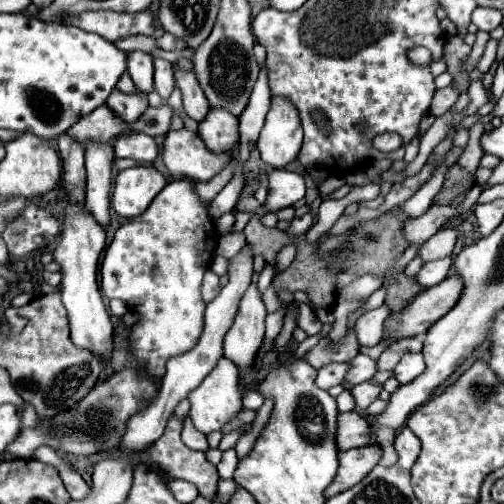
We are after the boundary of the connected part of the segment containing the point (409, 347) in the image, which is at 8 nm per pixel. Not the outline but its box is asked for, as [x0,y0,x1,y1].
[379,336,423,370]

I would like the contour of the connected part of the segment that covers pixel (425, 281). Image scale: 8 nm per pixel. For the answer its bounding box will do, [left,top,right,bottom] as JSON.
[417,258,453,288]

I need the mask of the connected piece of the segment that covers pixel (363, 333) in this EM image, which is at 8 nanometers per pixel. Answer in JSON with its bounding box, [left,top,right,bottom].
[355,306,389,346]

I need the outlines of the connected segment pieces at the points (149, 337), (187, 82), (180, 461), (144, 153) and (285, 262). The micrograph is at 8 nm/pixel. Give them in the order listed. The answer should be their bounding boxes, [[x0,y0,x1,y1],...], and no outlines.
[[101,178,217,378],[175,70,209,122],[149,416,217,498],[115,134,159,162],[277,246,295,270]]

